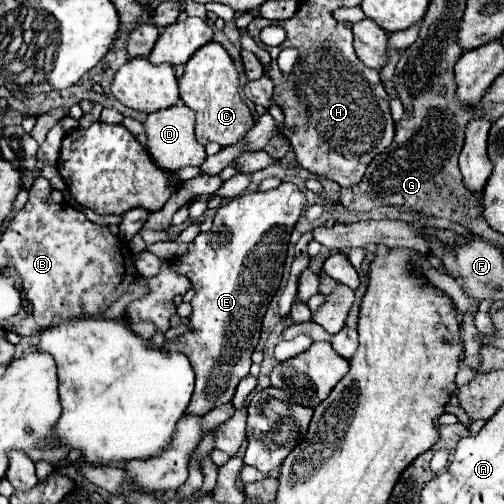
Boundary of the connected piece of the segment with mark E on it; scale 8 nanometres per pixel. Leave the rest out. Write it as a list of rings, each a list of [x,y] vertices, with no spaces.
[[[285,180],[277,188],[267,190],[267,192],[241,194],[225,202],[217,210],[211,232],[199,234],[189,246],[189,252],[173,260],[173,268],[185,274],[195,286],[195,296],[191,300],[193,312],[189,318],[191,320],[189,332],[183,334],[179,342],[169,346],[169,350],[183,352],[195,370],[195,392],[187,408],[189,414],[209,412],[217,406],[231,402],[239,380],[249,374],[251,352],[257,348],[257,342],[259,342],[263,314],[273,294],[277,292],[281,276],[283,276],[283,262],[287,254],[289,236],[297,220],[305,212],[305,208],[307,208],[305,194],[293,182],[285,182]]]

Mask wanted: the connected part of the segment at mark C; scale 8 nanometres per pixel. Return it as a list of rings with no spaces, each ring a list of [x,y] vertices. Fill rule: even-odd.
[[[219,42],[199,48],[185,64],[185,74],[179,78],[179,98],[185,106],[195,110],[195,136],[203,146],[209,142],[219,142],[221,146],[233,144],[253,124],[251,110],[239,96],[239,72],[235,62]]]

